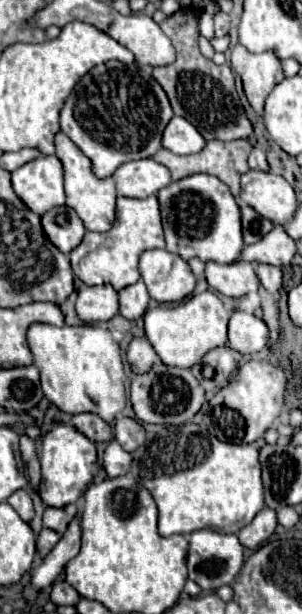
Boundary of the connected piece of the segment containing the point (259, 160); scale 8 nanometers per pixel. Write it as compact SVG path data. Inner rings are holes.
M252 149L248 163L250 163L250 169L258 169L258 171L268 171L270 169L268 163L266 163L266 155L260 149Z

